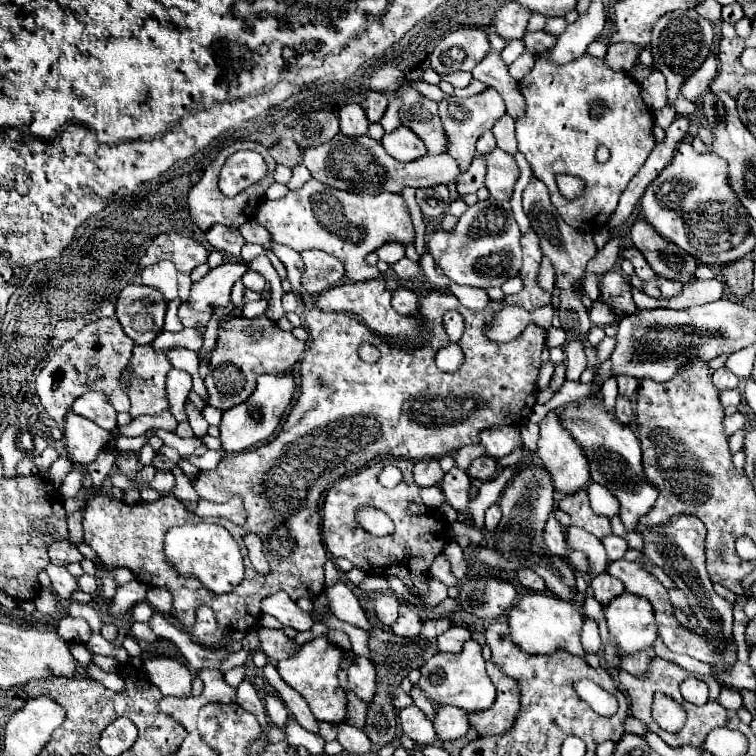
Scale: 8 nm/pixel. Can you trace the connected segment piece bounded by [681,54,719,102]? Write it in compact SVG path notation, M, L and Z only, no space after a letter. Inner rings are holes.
M709 54L707 60L703 62L701 70L697 70L697 72L685 82L685 86L681 88L681 94L683 94L687 100L697 102L697 100L709 90L711 82L713 82L715 76L719 74L717 70L719 70L719 60L717 60L715 54Z

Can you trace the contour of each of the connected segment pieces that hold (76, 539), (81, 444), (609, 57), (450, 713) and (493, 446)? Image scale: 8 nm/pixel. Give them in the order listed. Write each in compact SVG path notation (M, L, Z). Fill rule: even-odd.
M81 510L74 512L73 514L67 514L66 519L70 533L68 540L77 547L79 542L82 542L83 540L83 517Z
M67 412L65 416L65 426L63 426L63 442L67 456L73 464L87 466L91 464L101 450L107 448L111 440L111 432L103 430L95 422L75 414Z
M611 44L611 46L607 48L605 62L607 62L607 66L611 66L613 70L629 72L629 70L633 70L633 66L637 64L639 54L641 54L641 48L639 48L639 46L633 46L633 44Z
M441 706L437 708L435 718L435 732L441 740L455 740L465 736L469 730L467 712L455 706Z
M499 426L499 428L485 428L479 434L481 446L487 450L489 456L501 458L511 454L515 448L521 446L521 436L517 426Z

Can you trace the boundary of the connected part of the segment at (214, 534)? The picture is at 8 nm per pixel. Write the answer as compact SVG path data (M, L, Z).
M195 524L177 526L165 534L165 556L173 568L187 578L197 578L209 592L231 592L243 580L243 558L233 536L219 524Z

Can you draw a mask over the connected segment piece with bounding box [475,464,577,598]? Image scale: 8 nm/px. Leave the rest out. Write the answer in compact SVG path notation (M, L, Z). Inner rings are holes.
M533 464L521 470L515 478L509 480L497 504L503 512L503 518L493 532L485 532L483 544L475 548L477 562L489 568L499 568L499 570L509 570L509 572L515 572L527 566L545 580L547 588L555 596L571 598L571 594L577 592L573 570L567 566L563 558L549 554L541 538L543 526L553 510L553 486L551 486L551 478L545 472L545 468L541 464Z

